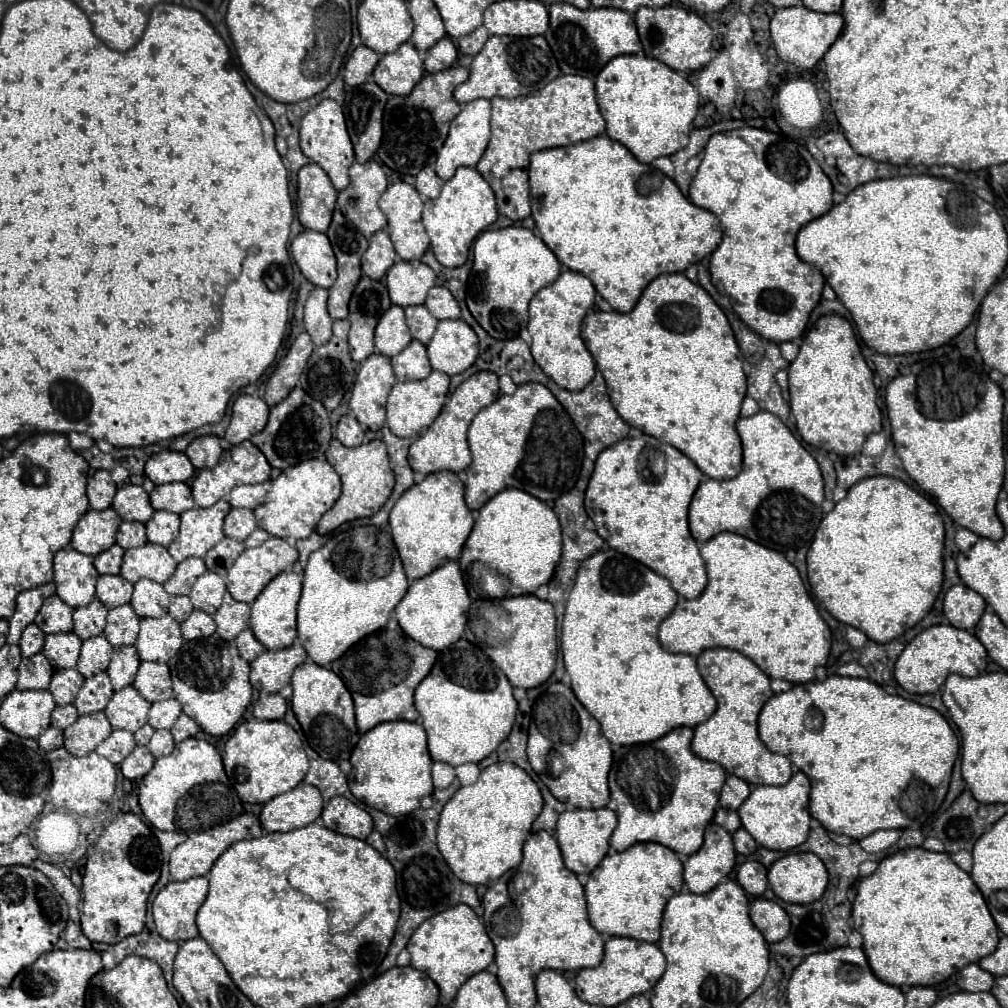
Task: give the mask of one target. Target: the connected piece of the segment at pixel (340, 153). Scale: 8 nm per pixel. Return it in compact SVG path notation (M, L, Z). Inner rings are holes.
M323 99L321 103L317 103L311 111L307 111L303 115L303 119L301 119L301 151L329 175L329 179L337 191L347 187L347 183L349 183L347 169L355 161L355 153L353 153L353 145L347 135L341 107L335 99Z

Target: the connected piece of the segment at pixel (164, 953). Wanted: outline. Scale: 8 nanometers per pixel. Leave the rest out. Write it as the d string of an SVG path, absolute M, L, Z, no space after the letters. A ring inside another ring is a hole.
M147 927L139 933L139 935L131 935L127 939L123 939L121 943L113 945L111 951L115 953L117 959L123 959L125 955L143 955L143 957L149 957L153 961L157 961L167 977L167 983L171 987L171 981L173 981L173 959L179 951L179 943L175 941L167 941L163 939L155 927Z

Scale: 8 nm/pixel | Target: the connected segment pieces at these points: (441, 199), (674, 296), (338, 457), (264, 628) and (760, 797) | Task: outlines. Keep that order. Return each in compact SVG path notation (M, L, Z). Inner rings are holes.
M459 167L451 179L443 183L441 195L437 199L425 201L423 223L431 237L431 249L437 261L445 267L459 267L467 261L475 237L495 223L499 215L495 193L491 185L479 175L475 167Z
M684 273L657 275L633 311L587 313L581 335L607 381L609 399L629 425L677 447L713 479L729 479L741 471L741 439L735 424L747 394L743 361L725 313L701 285L691 283Z
M333 439L331 449L327 453L327 459L341 477L343 493L335 501L335 505L323 515L319 527L315 529L319 535L329 533L331 529L339 527L343 521L351 521L351 519L359 519L359 517L371 517L391 497L393 485L395 485L391 459L387 453L387 445L383 441L369 441L369 443L363 443L359 447L345 447L337 439ZM329 525L333 525L333 527L329 527Z
M283 571L271 579L251 605L251 631L269 649L281 649L295 641L295 607L301 597L301 577L295 571Z
M803 771L793 773L785 785L755 785L751 795L737 809L743 821L743 827L757 839L763 848L788 852L798 847L807 839L811 813L809 813L809 793L811 783Z

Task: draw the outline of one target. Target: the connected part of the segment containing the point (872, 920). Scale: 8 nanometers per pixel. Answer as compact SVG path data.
M911 847L885 857L875 873L859 881L857 899L852 905L854 927L865 939L865 953L873 971L883 981L897 987L935 986L967 963L979 961L995 951L1001 939L1001 931L971 875L959 869L947 853L935 853L921 847Z

